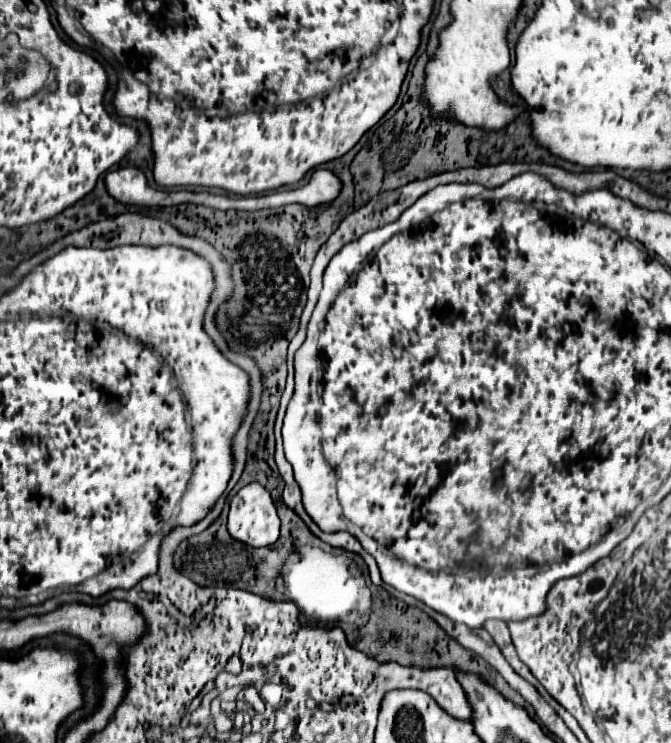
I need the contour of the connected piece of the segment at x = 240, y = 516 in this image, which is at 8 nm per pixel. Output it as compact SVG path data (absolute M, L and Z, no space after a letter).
M260 483L242 487L230 503L228 533L250 547L268 547L280 535L280 519L270 493Z

